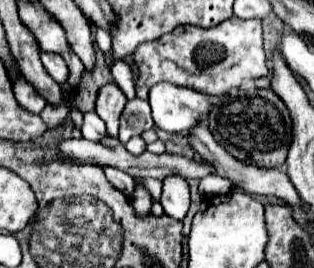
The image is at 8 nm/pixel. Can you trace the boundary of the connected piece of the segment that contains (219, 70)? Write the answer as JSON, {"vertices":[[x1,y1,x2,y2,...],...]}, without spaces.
{"vertices":[[232,16,228,22,222,22,222,26,204,30,198,26,178,26,170,34,164,34,162,38,154,42,144,42,134,50,134,68,138,72,136,76,136,96,147,100,150,86,158,82,170,82,178,86,192,86,204,94,210,96,224,96,234,88,240,88,244,80,256,80,268,74,266,66,266,54,262,46,262,24,260,20,242,20]]}

